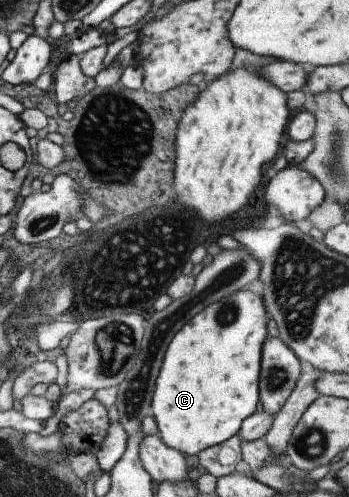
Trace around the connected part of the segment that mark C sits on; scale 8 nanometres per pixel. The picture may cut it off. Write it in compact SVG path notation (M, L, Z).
M241 289L195 313L171 337L151 395L151 414L161 442L183 454L197 454L237 435L241 422L257 408L261 346L267 338L265 306L259 295Z

